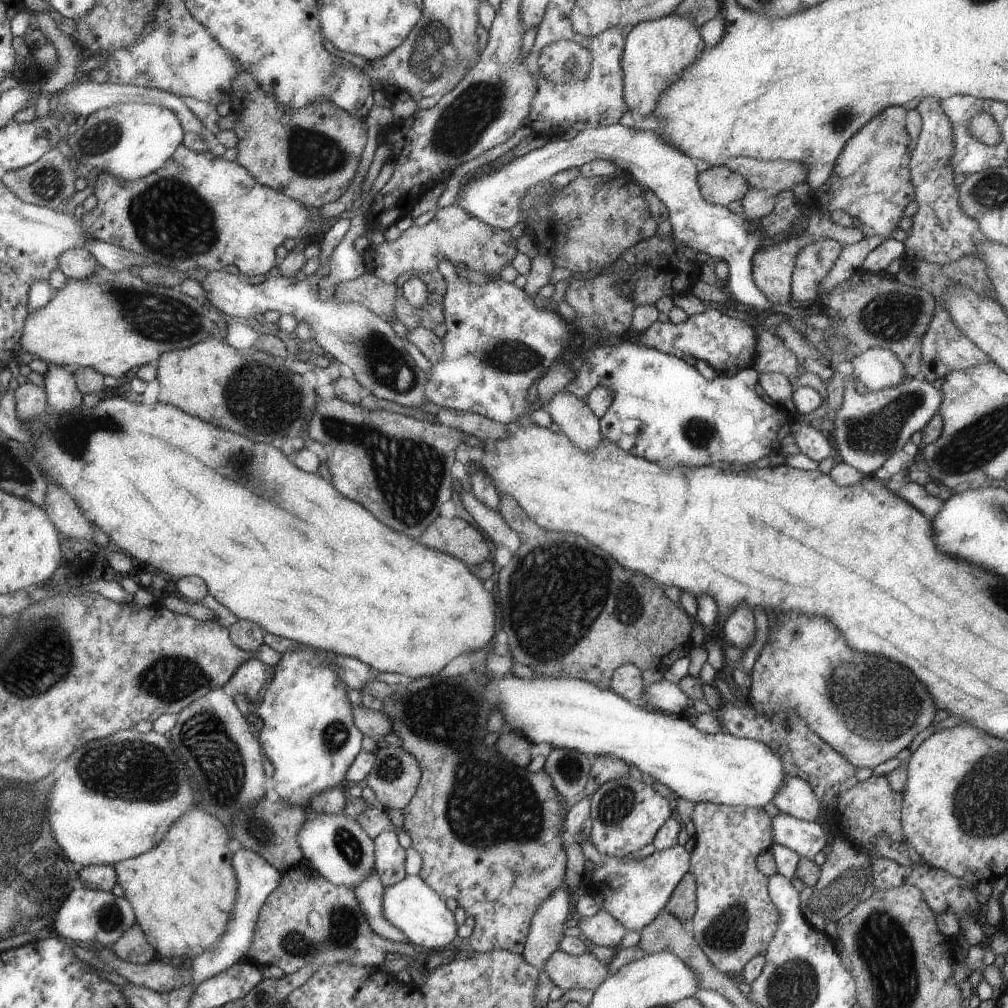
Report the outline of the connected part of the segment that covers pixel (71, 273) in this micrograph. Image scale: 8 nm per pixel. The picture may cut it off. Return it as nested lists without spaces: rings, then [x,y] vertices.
[[[87,248],[68,250],[60,258],[60,270],[68,279],[84,281],[95,276],[101,267],[99,259]]]

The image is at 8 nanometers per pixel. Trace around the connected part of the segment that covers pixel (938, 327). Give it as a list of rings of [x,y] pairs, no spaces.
[[[943,310],[933,316],[922,336],[920,371],[923,381],[931,384],[937,378],[943,380],[952,370],[965,370],[987,362],[991,362],[990,358],[960,331],[947,311]]]

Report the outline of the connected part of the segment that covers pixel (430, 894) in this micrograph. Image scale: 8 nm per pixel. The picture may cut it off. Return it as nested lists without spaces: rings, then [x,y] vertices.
[[[406,875],[401,881],[397,881],[394,885],[384,888],[381,895],[381,914],[382,917],[393,928],[398,928],[406,938],[407,941],[413,944],[419,944],[425,948],[437,949],[449,944],[453,938],[456,937],[455,931],[457,926],[453,921],[453,912],[446,906],[445,900],[441,898],[434,890],[431,890],[426,883],[423,882],[419,875]]]

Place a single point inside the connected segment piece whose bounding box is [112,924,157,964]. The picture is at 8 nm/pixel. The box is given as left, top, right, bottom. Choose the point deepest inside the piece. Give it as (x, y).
(132, 947)

